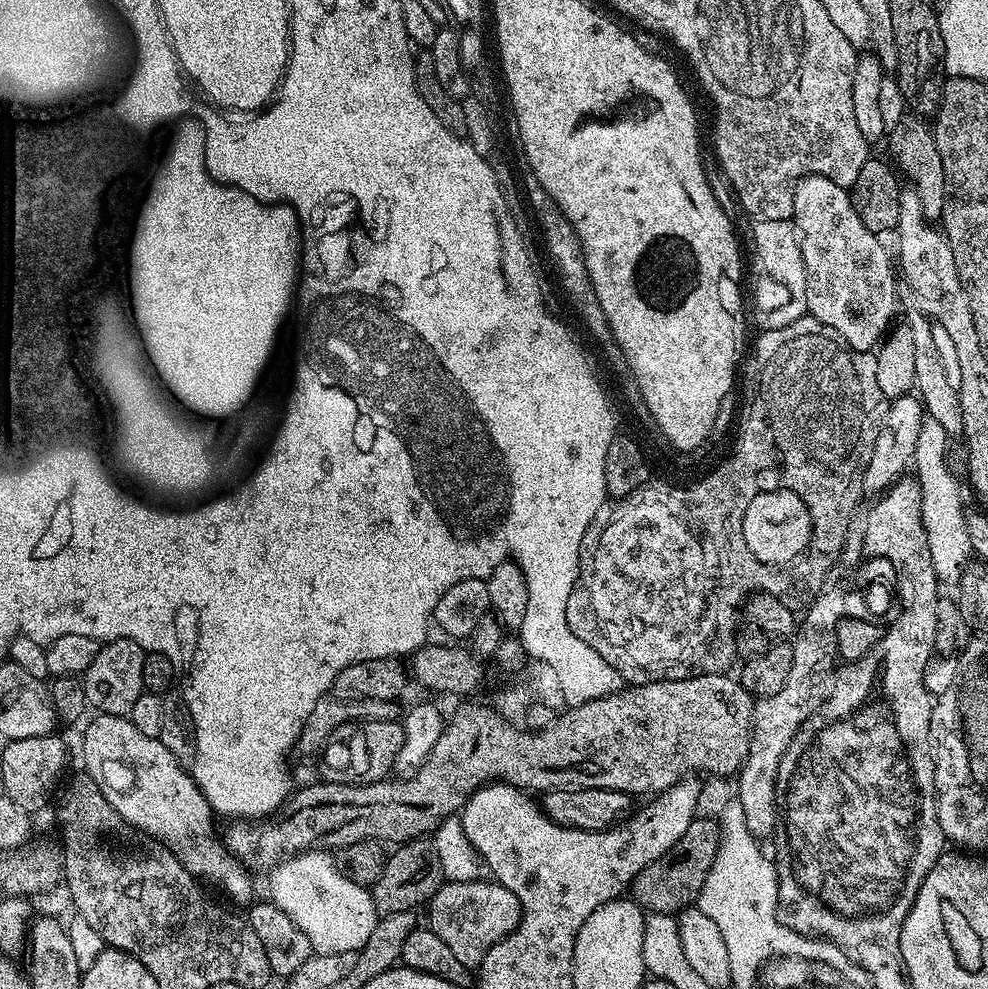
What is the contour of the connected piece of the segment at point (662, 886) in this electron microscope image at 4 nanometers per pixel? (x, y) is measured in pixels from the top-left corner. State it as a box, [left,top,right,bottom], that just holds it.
[630,818,720,914]

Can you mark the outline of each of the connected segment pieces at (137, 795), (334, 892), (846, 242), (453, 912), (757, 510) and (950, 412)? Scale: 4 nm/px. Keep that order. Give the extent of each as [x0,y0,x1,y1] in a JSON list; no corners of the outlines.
[[80,716,253,905],[269,850,378,955],[792,176,898,352],[426,878,520,970],[742,488,812,566],[906,310,963,438]]

